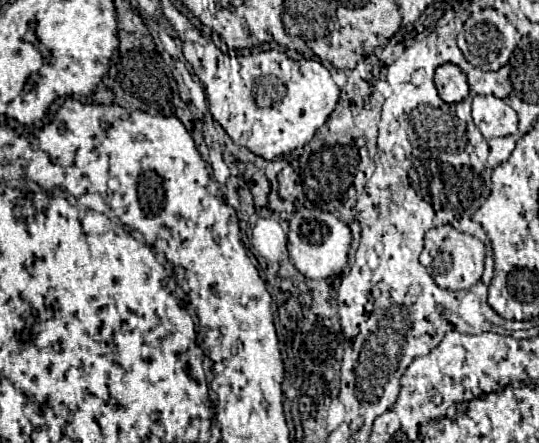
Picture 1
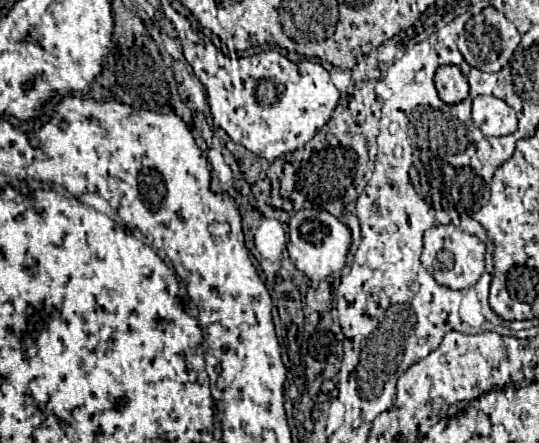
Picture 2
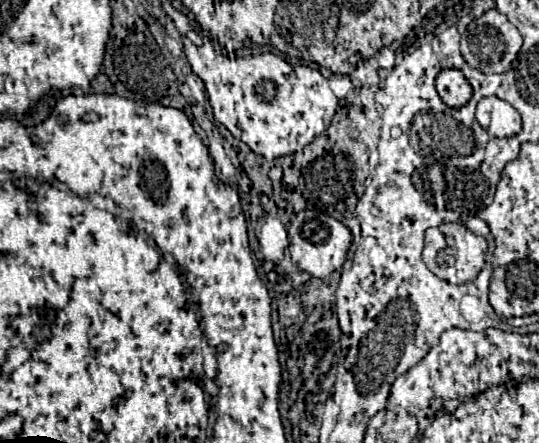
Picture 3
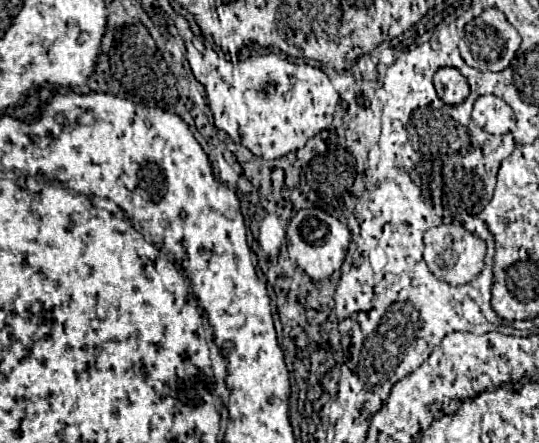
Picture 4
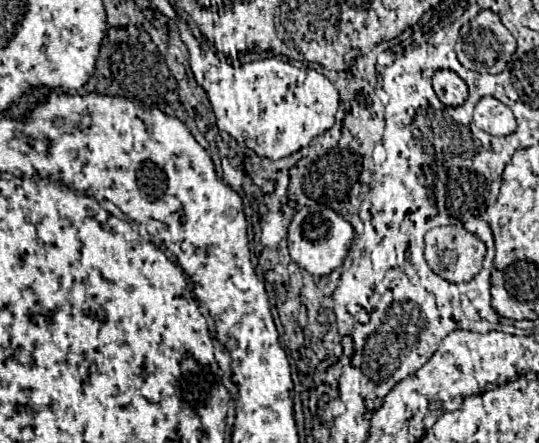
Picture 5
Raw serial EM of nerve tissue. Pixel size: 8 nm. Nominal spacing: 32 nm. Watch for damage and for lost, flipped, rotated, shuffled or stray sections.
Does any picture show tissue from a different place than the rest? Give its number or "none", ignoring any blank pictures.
none

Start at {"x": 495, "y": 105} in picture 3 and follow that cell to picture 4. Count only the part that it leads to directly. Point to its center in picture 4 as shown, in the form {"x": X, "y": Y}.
{"x": 492, "y": 115}

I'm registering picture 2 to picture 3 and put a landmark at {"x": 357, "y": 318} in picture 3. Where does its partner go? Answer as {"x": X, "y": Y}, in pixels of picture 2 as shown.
{"x": 358, "y": 321}

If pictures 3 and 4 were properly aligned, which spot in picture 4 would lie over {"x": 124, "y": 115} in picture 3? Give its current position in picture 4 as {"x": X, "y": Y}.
{"x": 123, "y": 119}

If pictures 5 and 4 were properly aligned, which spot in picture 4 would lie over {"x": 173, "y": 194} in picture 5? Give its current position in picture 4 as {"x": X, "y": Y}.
{"x": 174, "y": 191}

